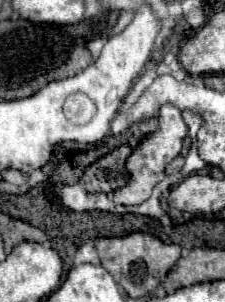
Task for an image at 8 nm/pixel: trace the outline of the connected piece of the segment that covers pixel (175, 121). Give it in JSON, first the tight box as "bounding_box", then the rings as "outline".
{"bounding_box":[111,104,187,205],"outline":[[[171,104],[161,106],[157,132],[151,134],[151,136],[147,136],[147,138],[133,150],[133,154],[127,158],[127,164],[125,164],[125,166],[127,166],[127,170],[129,170],[129,174],[131,174],[129,184],[123,186],[121,190],[115,190],[113,196],[111,196],[111,200],[123,205],[137,205],[145,202],[145,200],[151,196],[153,186],[159,184],[159,182],[165,178],[165,172],[163,172],[165,166],[167,166],[175,156],[179,156],[179,152],[181,152],[181,148],[183,148],[183,138],[185,138],[185,136],[187,136],[187,126],[185,126],[185,122],[183,122],[183,118],[181,118],[181,112],[179,112],[175,106],[171,106]]]}

